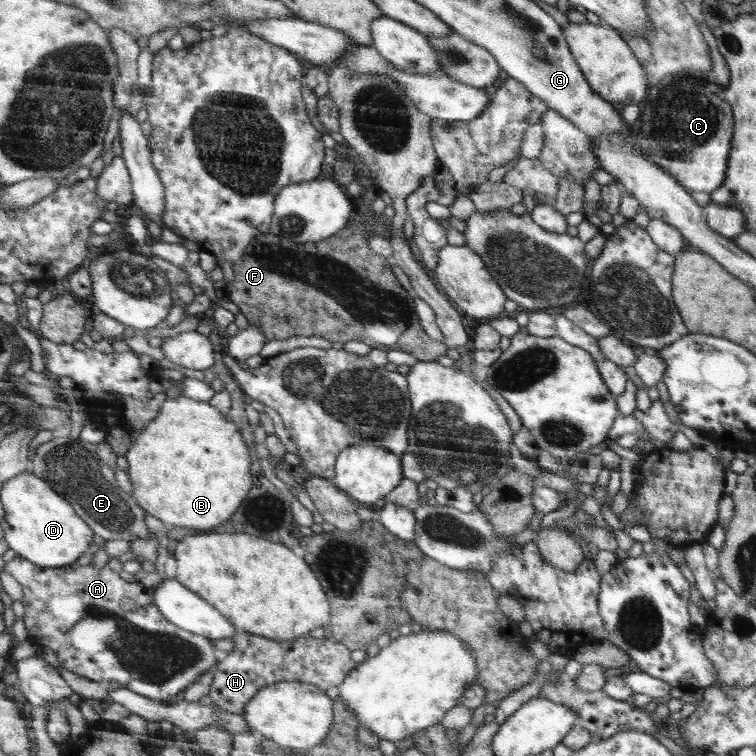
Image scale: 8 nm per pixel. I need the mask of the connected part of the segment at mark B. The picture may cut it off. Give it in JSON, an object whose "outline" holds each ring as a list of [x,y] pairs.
{"outline":[[[184,395],[166,399],[158,415],[131,442],[125,454],[133,498],[146,513],[158,518],[170,529],[184,527],[208,530],[228,520],[252,488],[248,445],[232,419],[208,401],[194,400]]]}

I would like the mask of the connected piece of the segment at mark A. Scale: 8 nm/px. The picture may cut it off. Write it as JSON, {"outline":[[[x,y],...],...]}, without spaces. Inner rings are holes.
{"outline":[[[18,555],[6,566],[6,571],[13,575],[23,587],[25,596],[22,599],[25,605],[24,619],[29,639],[39,648],[53,649],[59,656],[62,664],[80,676],[95,681],[115,680],[122,687],[136,692],[156,701],[170,700],[178,692],[184,691],[194,682],[197,682],[208,672],[218,658],[214,655],[212,642],[207,637],[192,634],[188,630],[171,623],[169,619],[158,610],[156,595],[152,587],[144,588],[140,592],[140,584],[128,584],[122,580],[119,572],[112,566],[82,566],[79,562],[63,568],[45,568]],[[130,598],[136,603],[136,610],[124,610],[122,600]],[[74,628],[74,646],[63,642],[62,636]]]}

